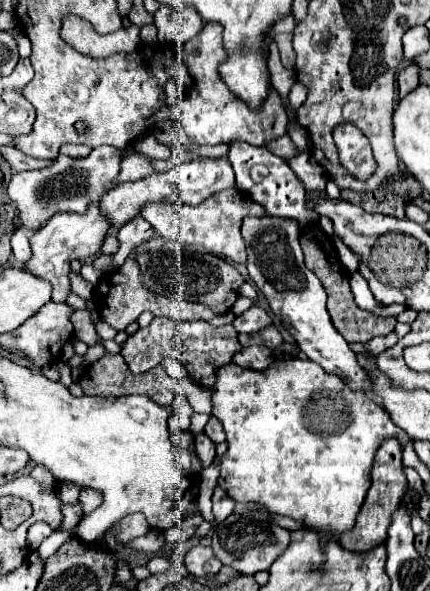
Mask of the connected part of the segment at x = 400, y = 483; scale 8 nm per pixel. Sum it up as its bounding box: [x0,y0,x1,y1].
[338,438,408,554]

